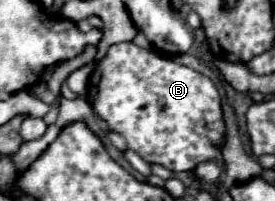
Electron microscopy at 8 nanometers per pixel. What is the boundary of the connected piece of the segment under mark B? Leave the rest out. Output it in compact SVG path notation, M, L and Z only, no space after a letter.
M134 42L112 44L98 62L88 82L88 102L106 120L110 130L122 134L128 148L146 162L156 162L172 172L194 170L202 162L224 164L222 146L226 124L222 100L210 78L176 64Z

